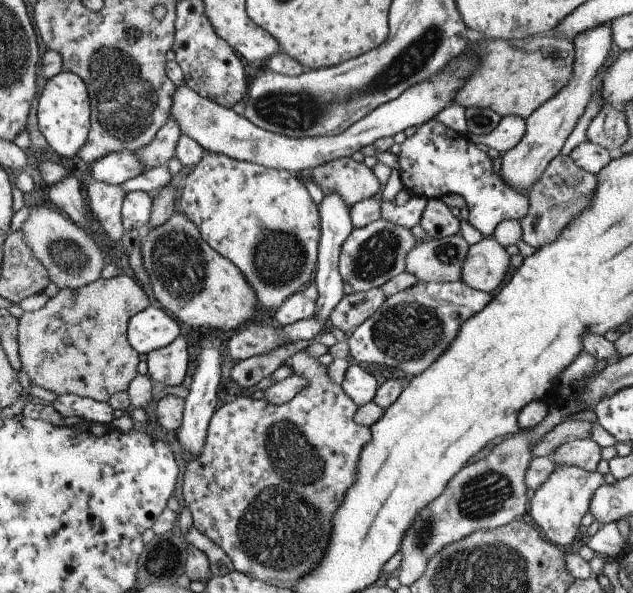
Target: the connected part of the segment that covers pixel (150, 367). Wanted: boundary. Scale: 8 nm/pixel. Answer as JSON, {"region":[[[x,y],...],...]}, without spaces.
{"region":[[[179,335],[171,344],[157,348],[145,356],[147,376],[164,386],[179,386],[185,378],[188,355],[183,336]]]}

